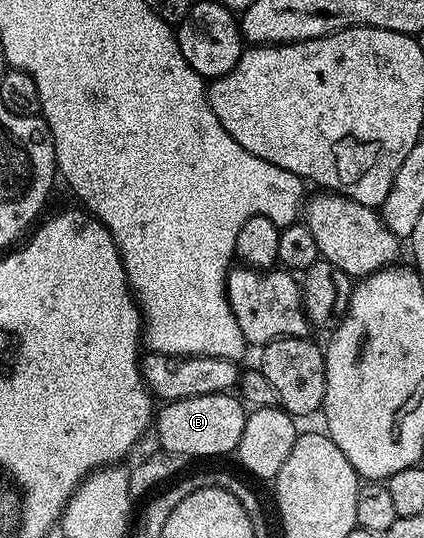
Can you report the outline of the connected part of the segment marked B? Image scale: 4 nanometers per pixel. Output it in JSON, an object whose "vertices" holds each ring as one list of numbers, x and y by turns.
{"vertices":[[220,392,219,394,203,394,199,398,183,398,171,400,160,405,155,416,155,432,157,428,157,440,160,451,174,452,186,458,192,456,225,456,236,453,239,446,239,438,243,438,243,426,247,408,236,395]]}

